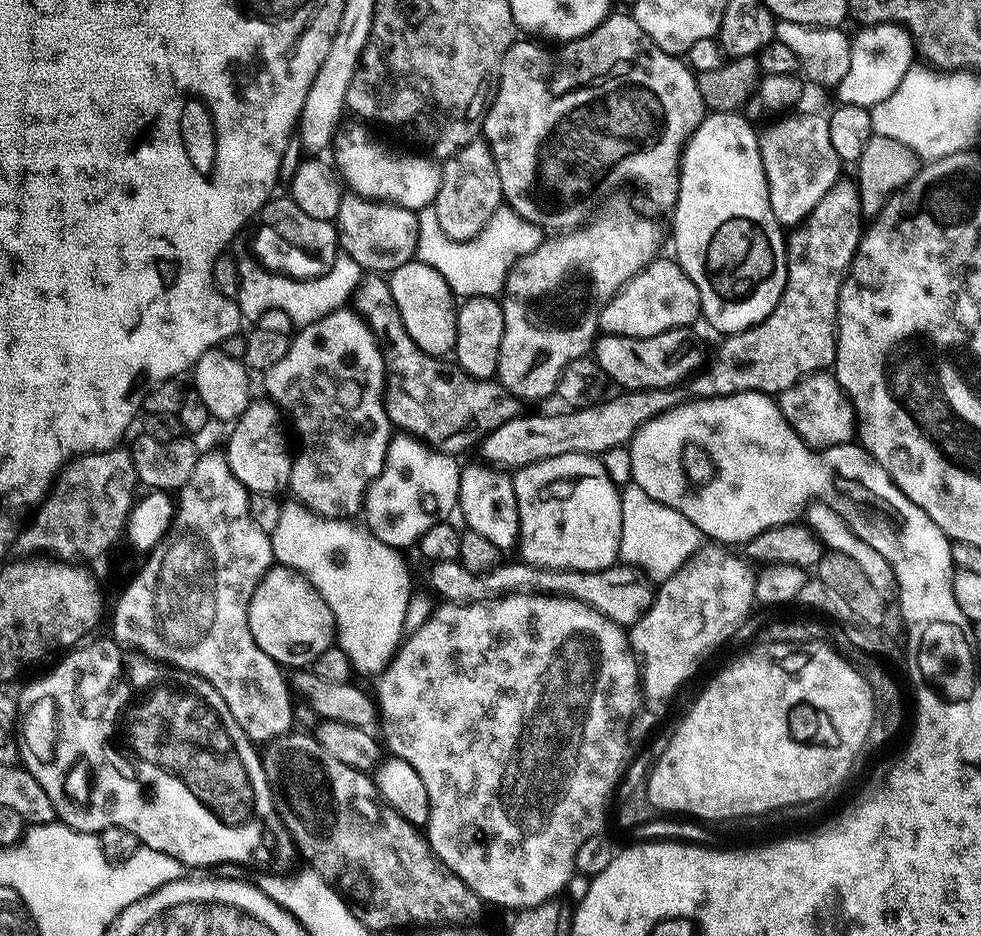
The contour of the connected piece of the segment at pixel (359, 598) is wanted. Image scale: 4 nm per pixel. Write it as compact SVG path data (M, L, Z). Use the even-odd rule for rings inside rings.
M295 502L285 503L282 518L270 533L272 559L277 565L295 568L316 587L334 614L339 648L349 656L353 669L376 674L402 643L404 619L412 600L412 578L395 564L395 549L352 524L315 516Z

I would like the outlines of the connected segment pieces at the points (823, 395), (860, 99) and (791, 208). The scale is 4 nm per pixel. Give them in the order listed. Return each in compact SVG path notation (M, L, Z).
M831 371L814 372L811 376L802 377L794 382L794 386L779 393L778 403L788 425L817 450L849 443L857 435L856 412Z
M874 24L859 31L857 36L851 37L850 70L846 70L846 78L835 85L834 92L840 95L840 104L871 109L872 105L890 98L890 94L898 90L898 82L914 67L914 45L908 29L898 24Z
M800 112L797 116L784 114L773 122L769 128L760 128L760 153L762 154L762 164L766 174L766 182L770 190L770 206L774 210L774 218L785 229L792 230L803 225L815 207L818 206L826 194L842 179L842 161L838 154L834 154L834 146L830 142L830 126L828 116L819 116L816 112Z

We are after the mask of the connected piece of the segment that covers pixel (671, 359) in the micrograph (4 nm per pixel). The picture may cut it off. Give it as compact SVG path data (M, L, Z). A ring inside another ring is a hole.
M671 328L650 338L600 334L594 341L594 359L609 381L620 384L616 386L621 389L672 388L679 380L687 381L701 367L700 348L690 333L688 328Z

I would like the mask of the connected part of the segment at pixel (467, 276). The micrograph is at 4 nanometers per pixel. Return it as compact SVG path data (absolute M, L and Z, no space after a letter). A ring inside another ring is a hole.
M507 206L496 208L492 217L486 222L486 226L473 240L451 240L449 236L442 234L442 226L438 226L435 207L421 208L418 215L420 221L418 222L415 259L434 270L438 270L438 274L442 274L442 278L446 278L453 293L460 298L469 296L499 297L503 293L508 272L515 266L516 261L534 251L546 238L545 229L538 227L534 222L526 222L526 218L522 218L513 208Z

